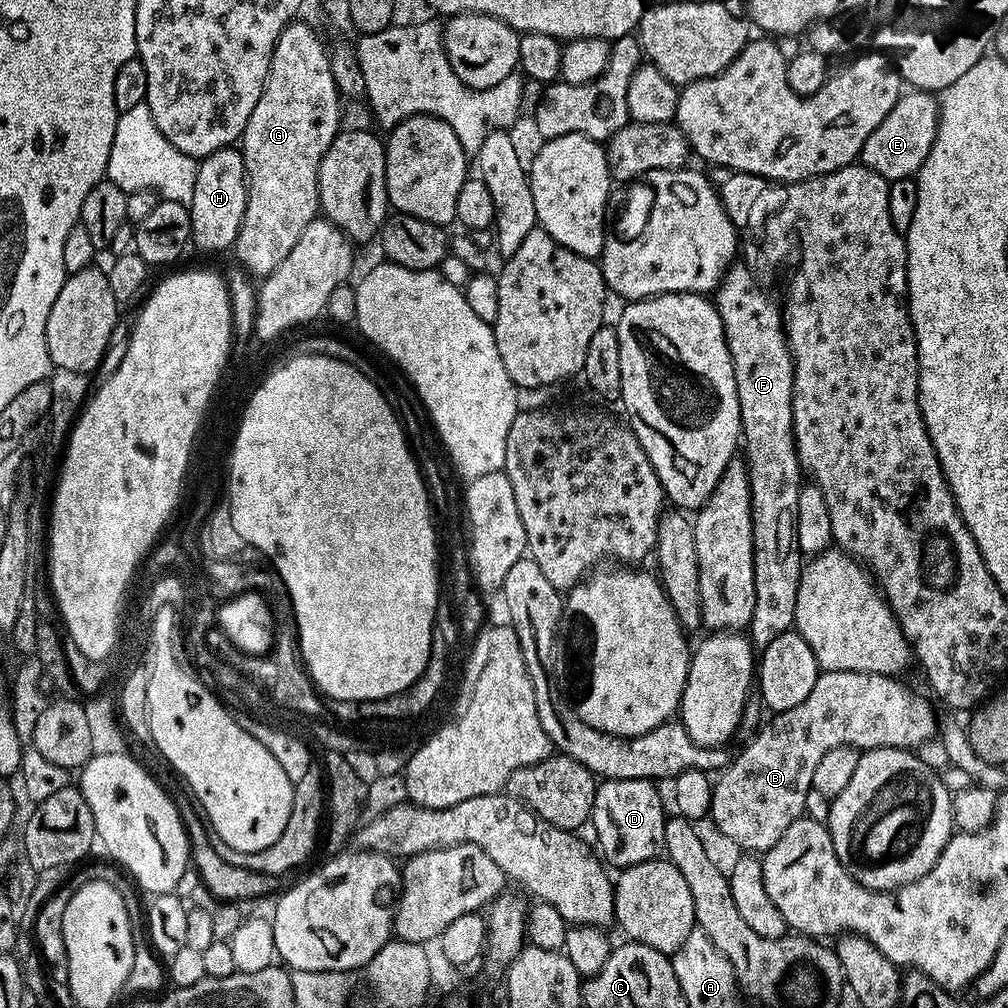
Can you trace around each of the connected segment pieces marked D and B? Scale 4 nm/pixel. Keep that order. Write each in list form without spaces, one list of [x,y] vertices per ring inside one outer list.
[[[600,780],[597,783],[590,828],[596,831],[599,855],[616,870],[655,860],[664,847],[666,811],[656,788],[659,787],[651,780]]]
[[[842,670],[841,672],[821,671],[818,679],[814,682],[814,690],[810,690],[810,695],[802,702],[798,702],[798,706],[794,706],[794,710],[786,710],[785,712],[777,712],[771,717],[772,721],[765,723],[751,737],[752,740],[740,753],[735,753],[734,759],[729,763],[728,767],[723,769],[715,777],[712,785],[712,810],[710,820],[716,823],[716,828],[729,840],[732,844],[737,844],[740,850],[748,854],[763,854],[767,852],[770,846],[774,846],[774,842],[778,842],[778,838],[782,838],[782,834],[786,830],[786,826],[790,826],[790,822],[800,819],[805,815],[806,808],[804,803],[807,802],[808,796],[812,792],[812,779],[814,778],[814,769],[818,767],[818,762],[827,752],[834,750],[838,746],[850,746],[851,748],[859,748],[867,750],[870,748],[903,748],[905,750],[919,749],[919,744],[924,744],[932,735],[934,737],[938,732],[938,721],[936,722],[936,712],[932,709],[933,701],[927,700],[924,696],[919,696],[912,688],[907,688],[902,684],[895,675],[883,676],[877,672],[851,672],[850,670]]]

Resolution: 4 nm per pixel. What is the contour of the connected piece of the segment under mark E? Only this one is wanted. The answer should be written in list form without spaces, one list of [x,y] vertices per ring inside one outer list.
[[[919,90],[901,91],[890,114],[886,114],[886,118],[878,122],[874,134],[866,138],[858,157],[859,163],[874,170],[883,180],[889,182],[915,177],[922,162],[926,162],[926,154],[930,154],[930,146],[934,146],[939,117],[940,105],[933,93]]]

